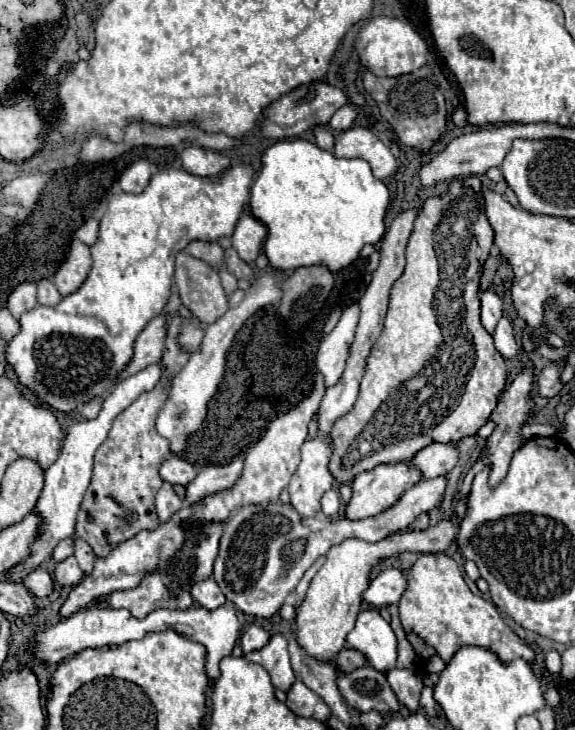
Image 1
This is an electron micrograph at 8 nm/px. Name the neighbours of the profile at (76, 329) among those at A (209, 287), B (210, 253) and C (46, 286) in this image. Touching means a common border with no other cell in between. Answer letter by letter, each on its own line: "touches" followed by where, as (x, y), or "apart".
A: touches (174, 267)
B: touches (199, 240)
C: touches (58, 291)

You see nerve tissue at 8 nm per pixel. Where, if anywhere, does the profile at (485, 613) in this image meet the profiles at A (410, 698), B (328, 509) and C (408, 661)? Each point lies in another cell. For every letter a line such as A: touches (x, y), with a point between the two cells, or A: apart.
A: apart
B: apart
C: touches (400, 620)

